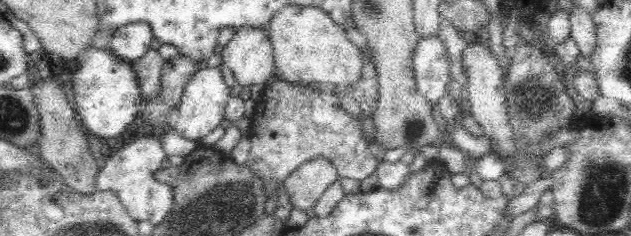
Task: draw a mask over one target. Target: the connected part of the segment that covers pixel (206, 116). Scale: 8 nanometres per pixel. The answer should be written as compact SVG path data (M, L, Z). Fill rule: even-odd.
M205 67L201 71L195 73L195 77L191 79L191 83L187 85L187 89L183 91L183 99L175 111L175 119L173 119L173 131L177 131L181 137L201 143L201 139L205 135L209 135L215 127L225 125L225 107L229 101L231 87L225 85L225 77L219 69L211 69Z

